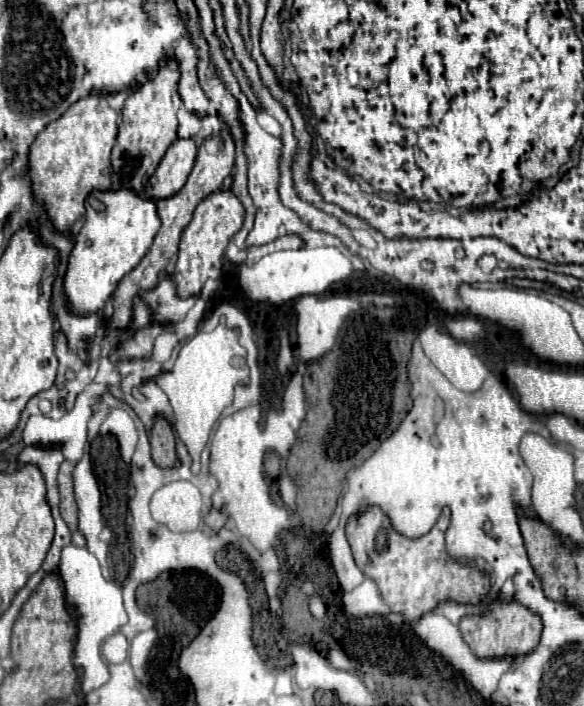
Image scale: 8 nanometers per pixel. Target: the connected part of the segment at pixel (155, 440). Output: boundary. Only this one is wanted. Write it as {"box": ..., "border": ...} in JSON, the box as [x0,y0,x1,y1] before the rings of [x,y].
{"box":[151,419,177,467],"border":[[[157,419],[151,431],[151,455],[159,467],[173,467],[177,463],[175,455],[175,435],[165,419]]]}

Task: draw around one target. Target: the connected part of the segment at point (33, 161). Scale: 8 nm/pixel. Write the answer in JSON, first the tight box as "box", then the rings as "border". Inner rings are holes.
{"box":[27,93,117,231],"border":[[[91,93],[89,97],[73,103],[59,119],[49,123],[35,139],[27,157],[27,175],[35,199],[41,203],[45,215],[57,231],[69,231],[73,223],[85,213],[85,199],[93,191],[107,191],[111,185],[109,155],[117,139],[117,113],[107,105],[105,97]]]}

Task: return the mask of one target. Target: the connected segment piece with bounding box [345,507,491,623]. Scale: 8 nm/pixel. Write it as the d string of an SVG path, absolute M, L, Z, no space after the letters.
M377 507L363 511L347 521L347 539L357 567L377 583L379 593L391 613L401 613L407 623L417 623L421 615L433 611L439 603L479 603L487 597L491 581L481 569L455 561L445 551L445 531L449 527L449 509L443 509L437 525L419 539L399 535L385 513Z

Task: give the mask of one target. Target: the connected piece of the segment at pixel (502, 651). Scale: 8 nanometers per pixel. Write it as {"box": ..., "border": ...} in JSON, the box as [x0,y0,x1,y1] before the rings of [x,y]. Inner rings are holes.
{"box":[459,601,541,659],"border":[[[493,601],[489,605],[487,615],[483,617],[463,617],[459,623],[459,631],[463,641],[469,645],[475,657],[479,659],[497,659],[497,657],[519,657],[531,653],[539,645],[541,635],[541,619],[527,607],[517,601]]]}

